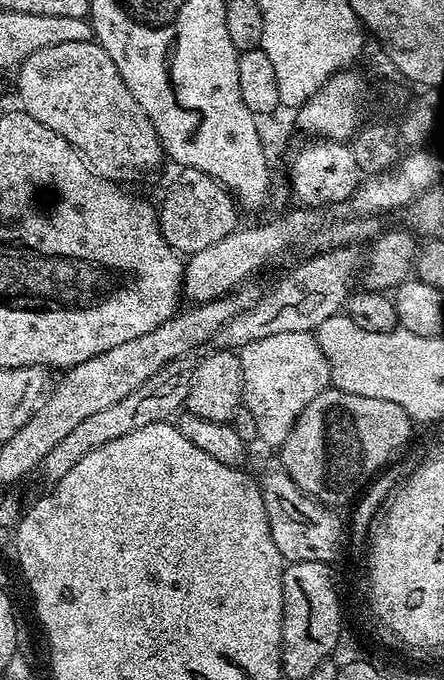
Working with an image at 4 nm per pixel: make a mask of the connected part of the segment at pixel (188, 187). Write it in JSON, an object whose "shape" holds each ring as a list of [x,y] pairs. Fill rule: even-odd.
{"shape":[[[183,168],[178,174],[158,203],[157,220],[167,244],[178,254],[189,256],[235,232],[240,222],[239,211],[228,189],[221,187],[209,175],[193,168]]]}

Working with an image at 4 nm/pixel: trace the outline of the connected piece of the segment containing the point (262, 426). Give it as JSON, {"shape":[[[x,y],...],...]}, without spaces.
{"shape":[[[295,332],[258,338],[258,342],[250,342],[239,349],[238,361],[242,407],[250,410],[250,418],[254,418],[256,440],[278,446],[286,440],[286,434],[290,434],[298,414],[302,414],[329,383],[328,363],[316,345],[315,335]]]}

